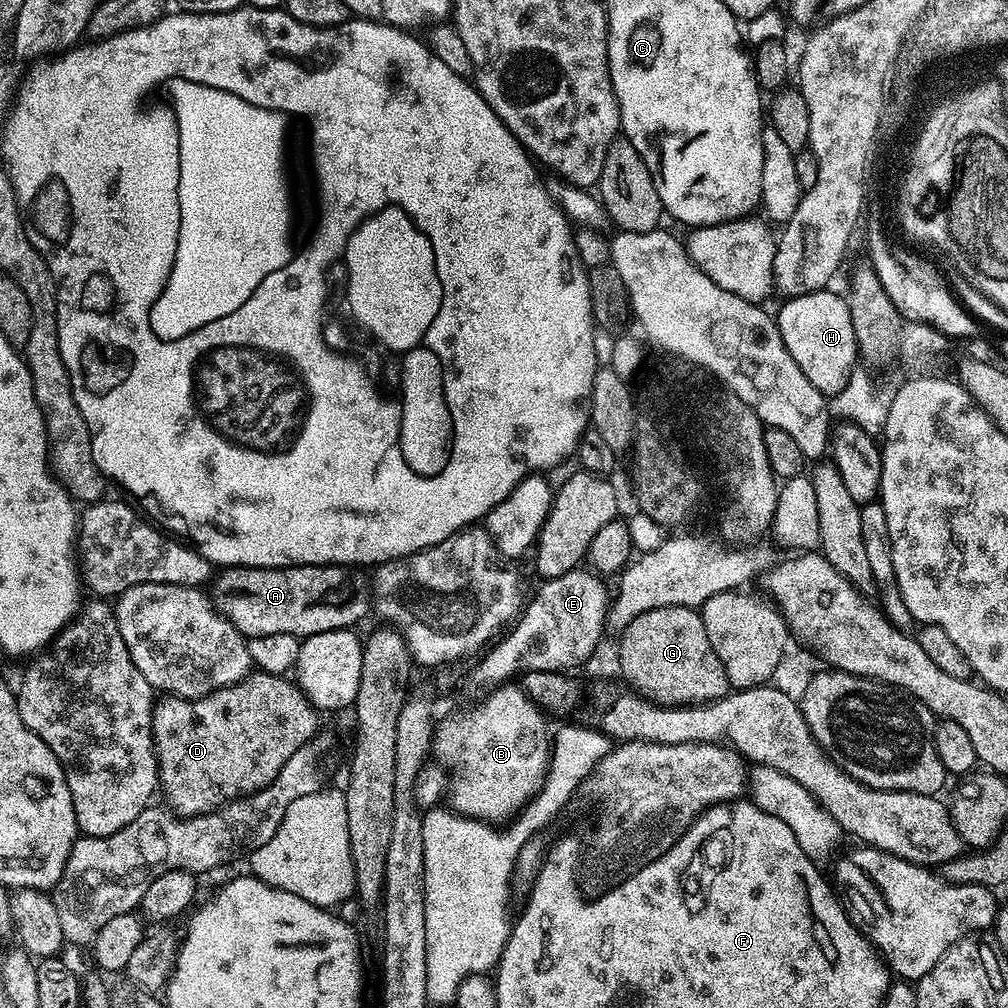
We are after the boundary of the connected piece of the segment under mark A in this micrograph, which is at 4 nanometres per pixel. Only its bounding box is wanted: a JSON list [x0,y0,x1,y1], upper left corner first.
[210,564,370,638]

